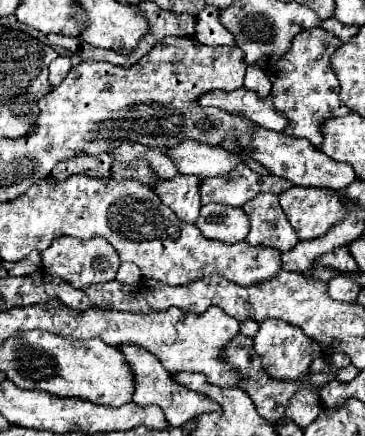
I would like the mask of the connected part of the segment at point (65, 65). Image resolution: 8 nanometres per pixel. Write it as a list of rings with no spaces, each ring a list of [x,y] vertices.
[[[58,56],[50,64],[50,84],[58,86],[66,78],[66,74],[70,72],[70,68],[72,68],[72,60],[68,56]]]

